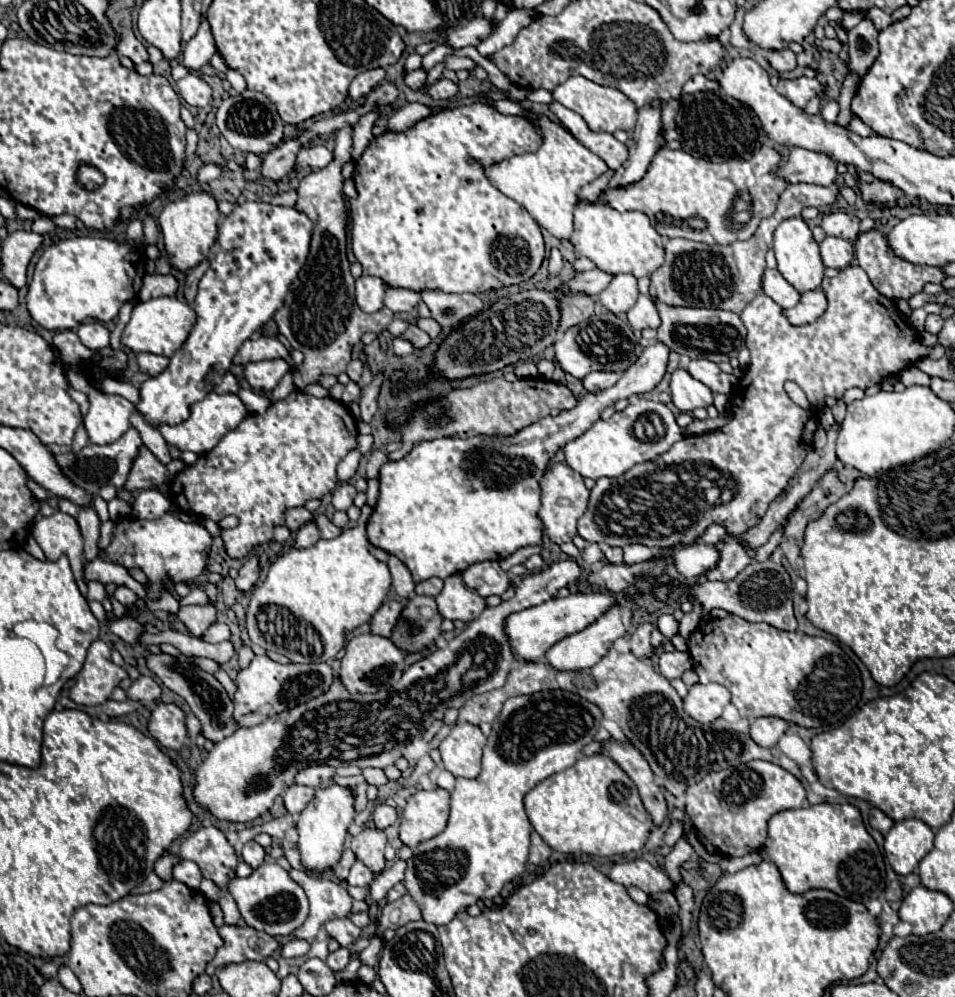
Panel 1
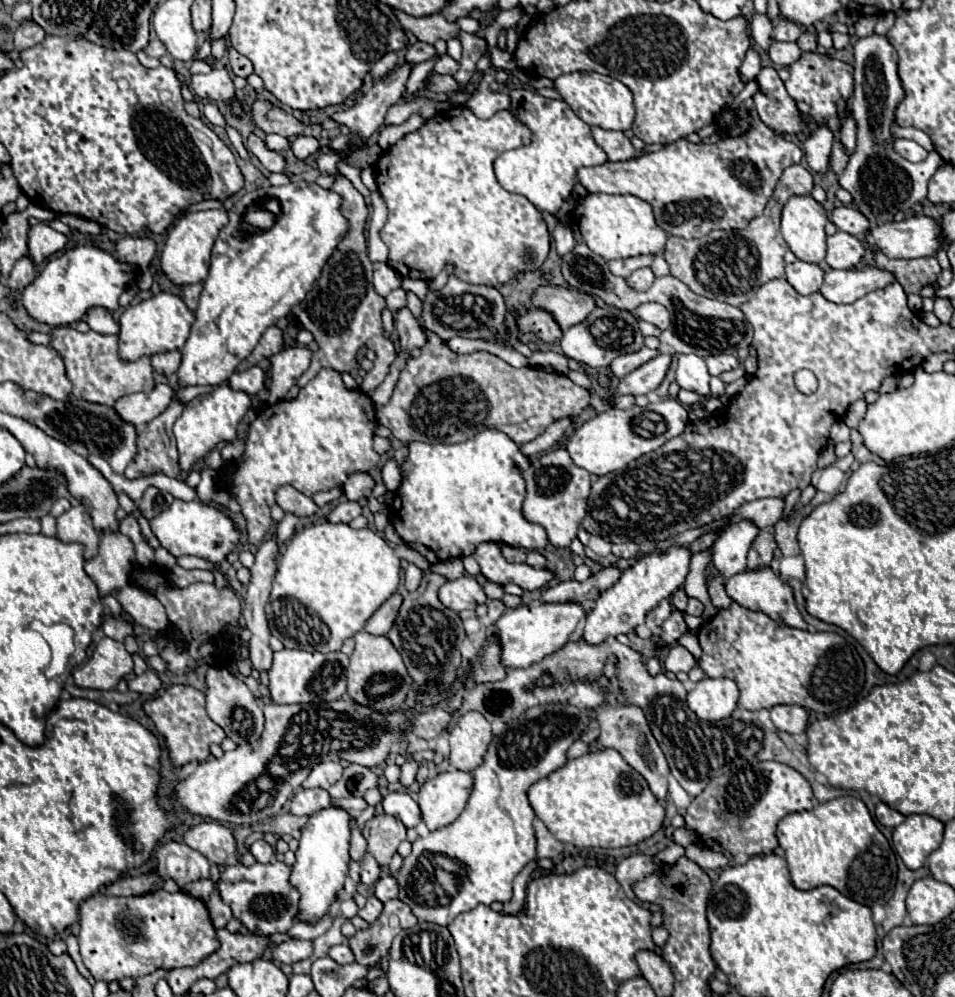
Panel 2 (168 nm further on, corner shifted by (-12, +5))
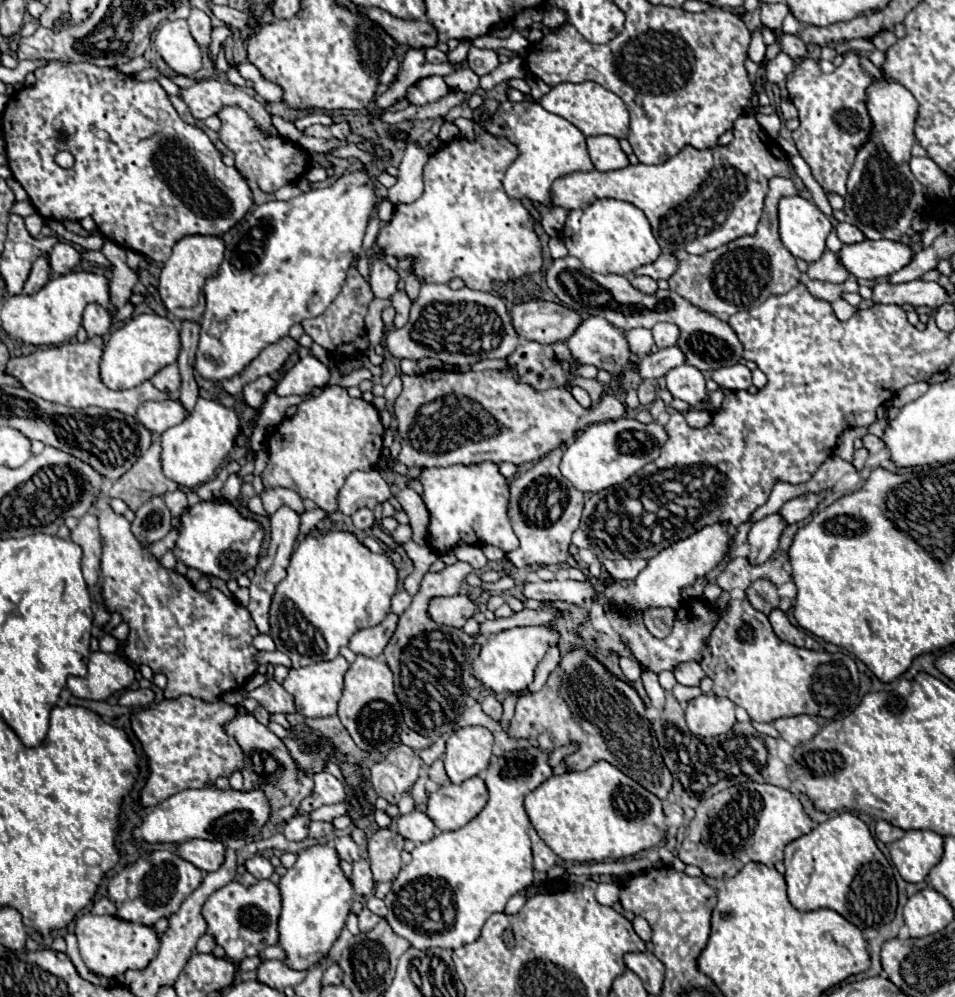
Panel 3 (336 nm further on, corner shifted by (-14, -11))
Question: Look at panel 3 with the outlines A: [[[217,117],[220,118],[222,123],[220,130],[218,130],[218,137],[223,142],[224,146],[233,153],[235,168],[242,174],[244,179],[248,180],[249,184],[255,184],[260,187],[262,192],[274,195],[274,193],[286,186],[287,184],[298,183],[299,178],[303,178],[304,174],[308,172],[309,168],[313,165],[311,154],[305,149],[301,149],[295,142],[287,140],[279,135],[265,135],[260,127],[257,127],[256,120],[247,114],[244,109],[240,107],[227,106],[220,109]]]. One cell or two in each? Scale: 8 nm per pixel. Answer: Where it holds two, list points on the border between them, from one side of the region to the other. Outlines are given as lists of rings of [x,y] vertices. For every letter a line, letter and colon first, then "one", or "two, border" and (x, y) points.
A: one

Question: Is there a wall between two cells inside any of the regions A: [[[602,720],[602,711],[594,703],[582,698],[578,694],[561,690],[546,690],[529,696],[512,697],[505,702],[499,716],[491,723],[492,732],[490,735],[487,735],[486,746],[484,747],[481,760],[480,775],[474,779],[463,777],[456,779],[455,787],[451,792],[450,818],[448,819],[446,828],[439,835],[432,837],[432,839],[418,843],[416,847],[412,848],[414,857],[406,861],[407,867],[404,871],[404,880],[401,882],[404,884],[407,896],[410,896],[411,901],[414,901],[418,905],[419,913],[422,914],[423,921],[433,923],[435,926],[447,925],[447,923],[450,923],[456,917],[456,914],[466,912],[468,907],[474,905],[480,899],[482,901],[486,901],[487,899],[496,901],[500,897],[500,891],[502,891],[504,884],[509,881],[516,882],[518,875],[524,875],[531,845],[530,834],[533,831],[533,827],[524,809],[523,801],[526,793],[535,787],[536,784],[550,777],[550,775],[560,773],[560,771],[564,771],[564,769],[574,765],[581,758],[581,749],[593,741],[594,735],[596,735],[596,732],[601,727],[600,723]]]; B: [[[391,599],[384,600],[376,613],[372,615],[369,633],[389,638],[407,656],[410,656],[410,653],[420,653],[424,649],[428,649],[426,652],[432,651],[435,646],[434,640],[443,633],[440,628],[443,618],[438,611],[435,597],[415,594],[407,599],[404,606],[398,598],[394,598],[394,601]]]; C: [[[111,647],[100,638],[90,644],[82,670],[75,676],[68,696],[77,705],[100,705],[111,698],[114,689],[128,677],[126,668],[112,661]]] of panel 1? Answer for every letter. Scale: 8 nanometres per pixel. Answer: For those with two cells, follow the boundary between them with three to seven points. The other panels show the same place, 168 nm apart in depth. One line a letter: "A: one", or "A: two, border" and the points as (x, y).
A: one
B: two, border (403, 606), (390, 630), (389, 637)
C: one

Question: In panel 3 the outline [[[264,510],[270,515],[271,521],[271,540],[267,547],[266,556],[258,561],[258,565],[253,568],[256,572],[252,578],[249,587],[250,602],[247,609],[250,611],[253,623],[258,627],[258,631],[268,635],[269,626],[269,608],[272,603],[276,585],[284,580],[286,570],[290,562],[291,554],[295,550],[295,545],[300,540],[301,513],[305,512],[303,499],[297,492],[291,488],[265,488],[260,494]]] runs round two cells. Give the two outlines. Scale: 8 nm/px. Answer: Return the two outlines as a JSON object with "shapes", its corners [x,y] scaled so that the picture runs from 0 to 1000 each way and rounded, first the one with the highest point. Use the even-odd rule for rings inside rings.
{"shapes":[[[[277,489],[274,491],[272,499],[281,517],[287,516],[293,508],[304,508],[312,515],[319,514],[316,498],[305,489]]],[[[293,508],[282,520],[285,529],[283,548],[280,549],[281,556],[271,561],[270,567],[265,570],[268,577],[263,582],[261,589],[262,604],[259,606],[265,625],[270,629],[270,633],[276,637],[281,637],[283,633],[282,610],[289,587],[297,582],[305,556],[309,552],[310,545],[314,542],[315,515],[310,514],[304,508]]]]}

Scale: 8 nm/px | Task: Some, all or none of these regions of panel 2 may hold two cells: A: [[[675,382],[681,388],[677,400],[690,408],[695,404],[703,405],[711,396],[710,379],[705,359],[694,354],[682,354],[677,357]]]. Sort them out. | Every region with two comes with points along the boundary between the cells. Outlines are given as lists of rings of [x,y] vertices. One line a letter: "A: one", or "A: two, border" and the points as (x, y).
A: two, border (681, 389), (690, 389), (706, 397)

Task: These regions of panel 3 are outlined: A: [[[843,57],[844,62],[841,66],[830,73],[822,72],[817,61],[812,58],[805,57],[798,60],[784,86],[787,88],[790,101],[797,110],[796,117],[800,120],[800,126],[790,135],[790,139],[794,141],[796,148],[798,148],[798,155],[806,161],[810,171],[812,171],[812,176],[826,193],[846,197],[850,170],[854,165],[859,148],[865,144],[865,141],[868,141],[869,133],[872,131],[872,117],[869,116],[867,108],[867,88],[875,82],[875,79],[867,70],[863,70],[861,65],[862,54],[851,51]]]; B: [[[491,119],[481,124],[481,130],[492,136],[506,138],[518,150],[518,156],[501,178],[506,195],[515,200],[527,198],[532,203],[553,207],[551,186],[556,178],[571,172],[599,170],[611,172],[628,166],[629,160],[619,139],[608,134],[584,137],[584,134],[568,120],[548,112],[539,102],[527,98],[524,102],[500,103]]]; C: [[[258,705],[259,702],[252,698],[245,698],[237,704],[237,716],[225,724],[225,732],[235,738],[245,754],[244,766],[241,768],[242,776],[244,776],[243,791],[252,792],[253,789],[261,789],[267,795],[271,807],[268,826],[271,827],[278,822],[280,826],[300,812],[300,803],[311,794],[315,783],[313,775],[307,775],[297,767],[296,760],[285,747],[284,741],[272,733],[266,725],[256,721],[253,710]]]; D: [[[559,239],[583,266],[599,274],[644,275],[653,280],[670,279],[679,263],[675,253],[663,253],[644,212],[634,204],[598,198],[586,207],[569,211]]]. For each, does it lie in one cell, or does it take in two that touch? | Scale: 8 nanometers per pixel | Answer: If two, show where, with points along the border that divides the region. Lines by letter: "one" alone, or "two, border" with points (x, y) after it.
A: one
B: two, border (587, 137), (585, 142), (586, 149), (594, 168)
C: one
D: two, border (662, 253), (650, 263), (639, 266), (632, 273)

